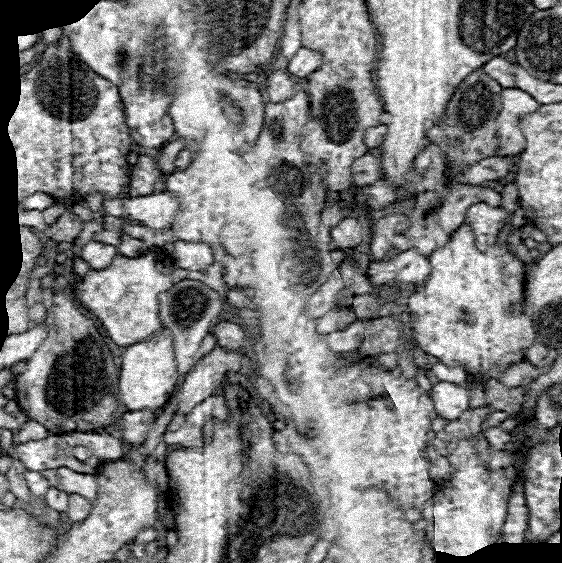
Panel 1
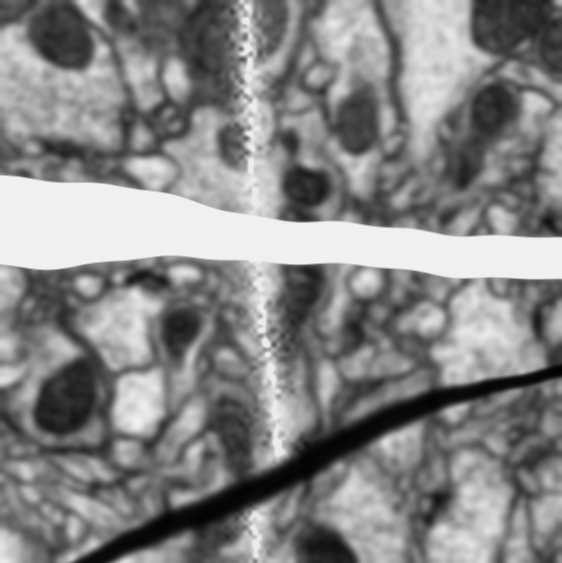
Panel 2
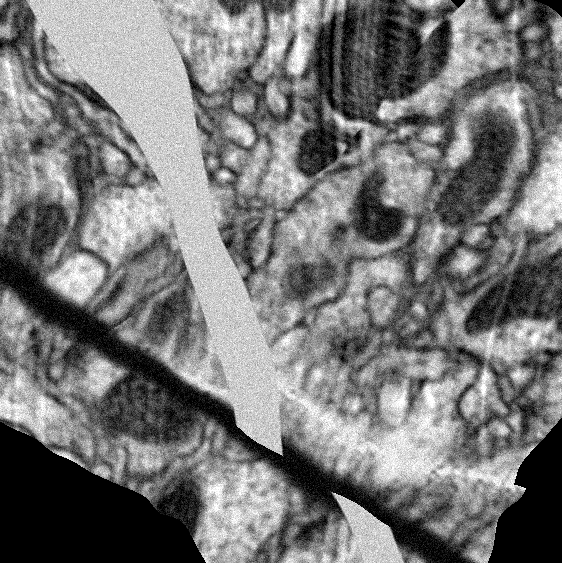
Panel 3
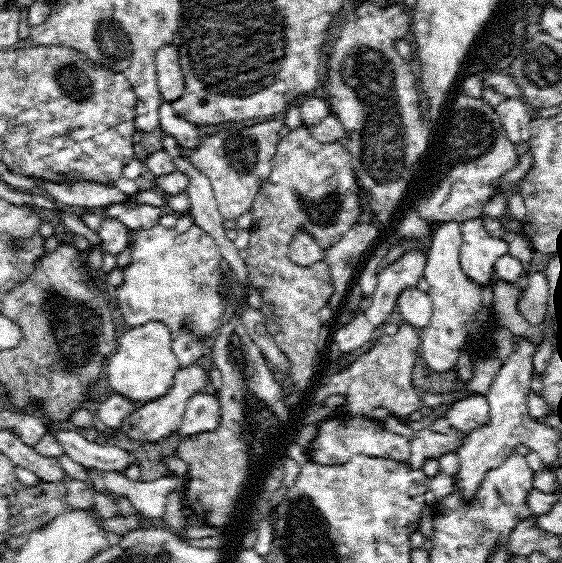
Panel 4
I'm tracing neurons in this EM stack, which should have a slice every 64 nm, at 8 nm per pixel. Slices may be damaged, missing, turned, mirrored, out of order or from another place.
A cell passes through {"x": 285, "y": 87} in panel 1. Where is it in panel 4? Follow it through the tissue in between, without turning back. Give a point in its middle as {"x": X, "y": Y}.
{"x": 330, "y": 130}

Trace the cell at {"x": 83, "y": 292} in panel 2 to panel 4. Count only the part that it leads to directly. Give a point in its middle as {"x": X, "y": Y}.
{"x": 113, "y": 235}

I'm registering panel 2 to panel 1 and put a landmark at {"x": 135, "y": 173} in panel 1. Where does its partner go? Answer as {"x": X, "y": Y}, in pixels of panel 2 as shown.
{"x": 129, "y": 131}

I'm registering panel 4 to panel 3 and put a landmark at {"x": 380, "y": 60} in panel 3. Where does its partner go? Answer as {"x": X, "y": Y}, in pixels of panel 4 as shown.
{"x": 243, "y": 27}

